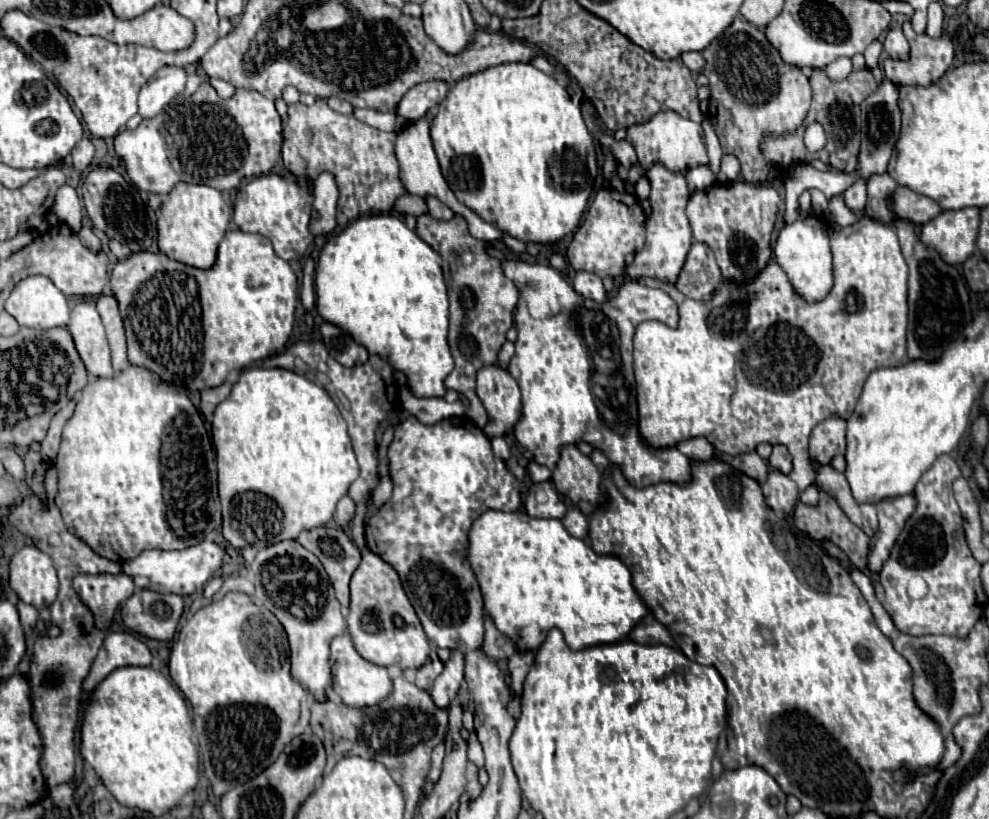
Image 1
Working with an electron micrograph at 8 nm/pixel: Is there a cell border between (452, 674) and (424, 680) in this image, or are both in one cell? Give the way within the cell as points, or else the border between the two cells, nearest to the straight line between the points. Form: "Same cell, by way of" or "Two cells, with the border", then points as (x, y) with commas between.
Two cells, with the border (430, 690), (433, 688), (436, 678), (443, 672), (444, 663)

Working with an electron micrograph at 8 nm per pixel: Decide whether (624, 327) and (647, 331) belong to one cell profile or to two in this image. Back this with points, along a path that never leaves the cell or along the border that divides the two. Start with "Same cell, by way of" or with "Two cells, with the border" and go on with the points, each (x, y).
Two cells, with the border (677, 305), (679, 316), (677, 328), (669, 327), (655, 320), (648, 320), (637, 327), (633, 339), (634, 369)

